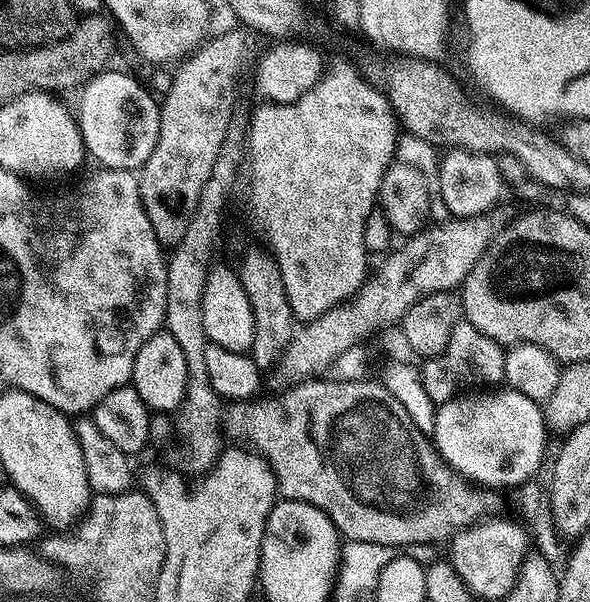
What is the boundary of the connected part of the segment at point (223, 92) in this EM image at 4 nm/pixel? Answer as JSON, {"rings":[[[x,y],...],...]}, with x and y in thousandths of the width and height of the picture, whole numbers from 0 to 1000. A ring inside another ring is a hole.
{"rings":[[[400,45],[369,60],[356,58],[332,86],[305,101],[290,150],[271,168],[269,236],[232,292],[249,362],[263,375],[320,372],[337,342],[344,309],[359,294],[380,224],[398,198],[395,178],[402,173],[408,125],[420,113],[424,118],[439,93],[437,61],[414,45]]]}

